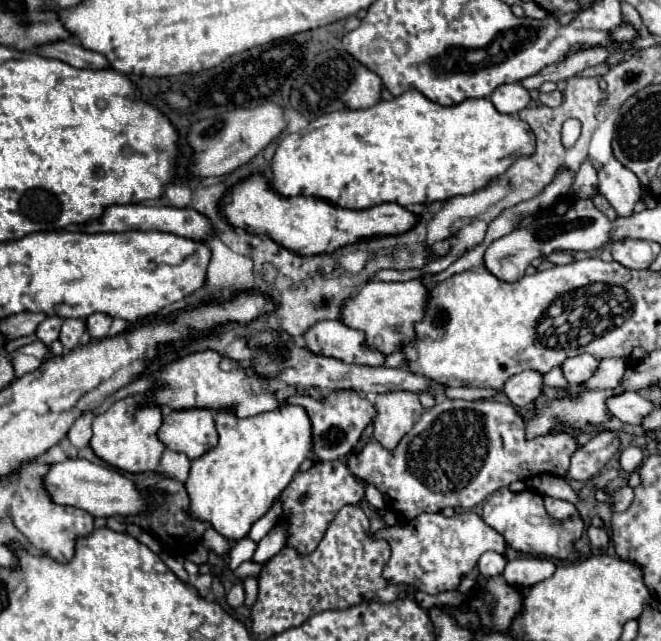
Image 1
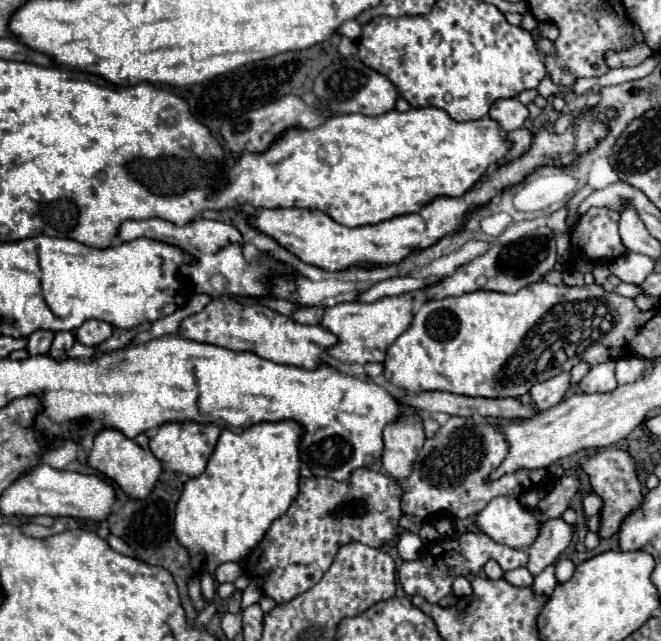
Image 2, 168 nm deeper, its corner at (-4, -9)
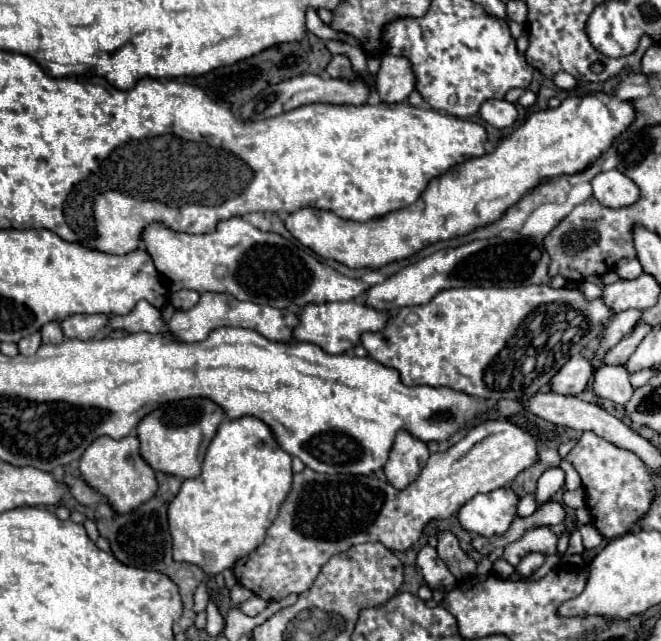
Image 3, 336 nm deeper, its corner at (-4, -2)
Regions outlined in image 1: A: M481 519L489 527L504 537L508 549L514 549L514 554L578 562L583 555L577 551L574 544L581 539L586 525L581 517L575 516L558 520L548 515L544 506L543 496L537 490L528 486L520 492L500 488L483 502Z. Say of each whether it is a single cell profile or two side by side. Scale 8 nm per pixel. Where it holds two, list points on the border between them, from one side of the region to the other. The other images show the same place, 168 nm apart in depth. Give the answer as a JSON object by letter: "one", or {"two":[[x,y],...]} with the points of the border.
{"A":"one"}

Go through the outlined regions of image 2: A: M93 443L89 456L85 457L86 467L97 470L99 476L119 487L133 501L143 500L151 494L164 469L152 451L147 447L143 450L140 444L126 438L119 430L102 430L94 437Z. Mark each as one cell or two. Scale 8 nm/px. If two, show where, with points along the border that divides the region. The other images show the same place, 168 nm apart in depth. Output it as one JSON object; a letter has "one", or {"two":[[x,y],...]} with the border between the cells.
{"A":"one"}

